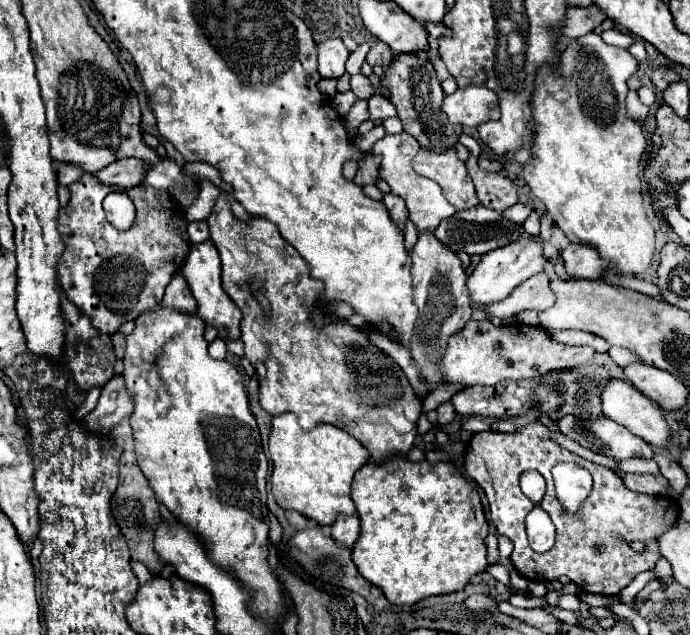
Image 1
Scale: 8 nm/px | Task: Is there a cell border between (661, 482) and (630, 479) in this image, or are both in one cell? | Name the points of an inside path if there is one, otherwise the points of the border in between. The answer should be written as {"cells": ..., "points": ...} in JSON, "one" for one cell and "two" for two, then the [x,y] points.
{"cells":"one","points":[[645,484]]}

